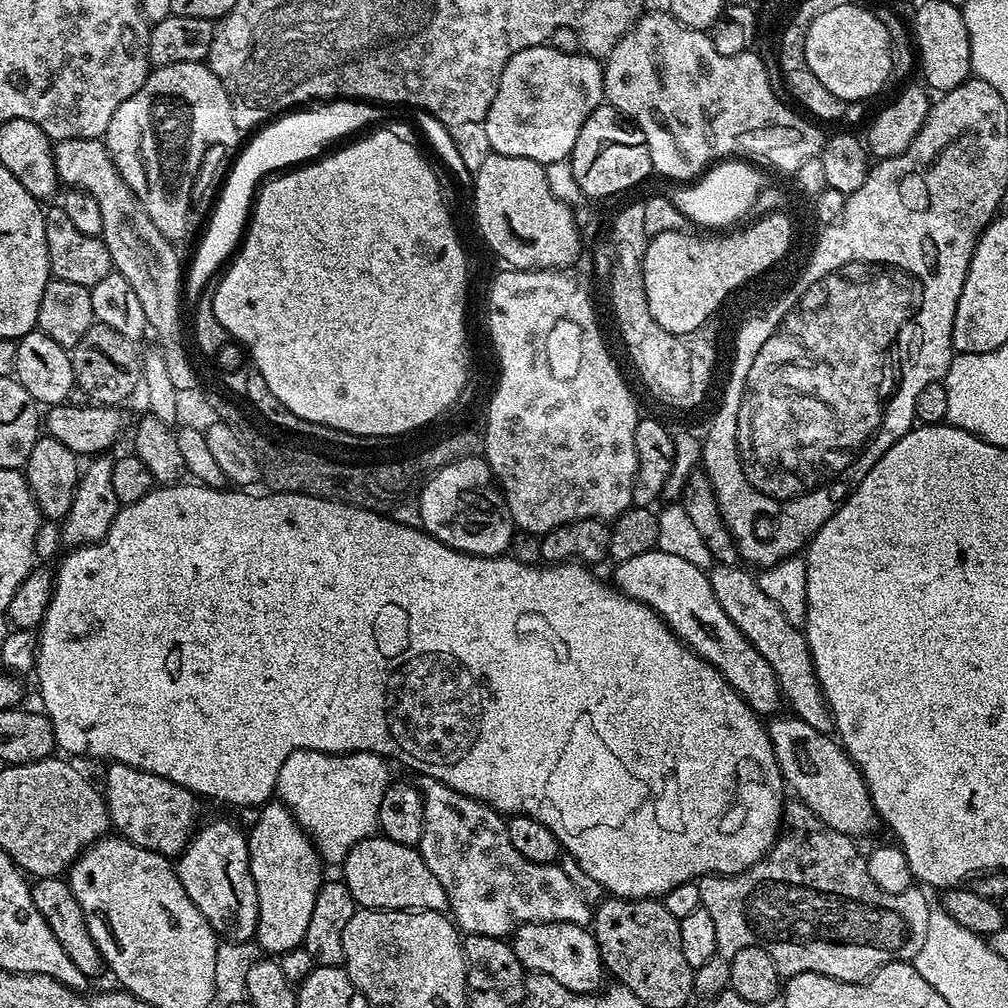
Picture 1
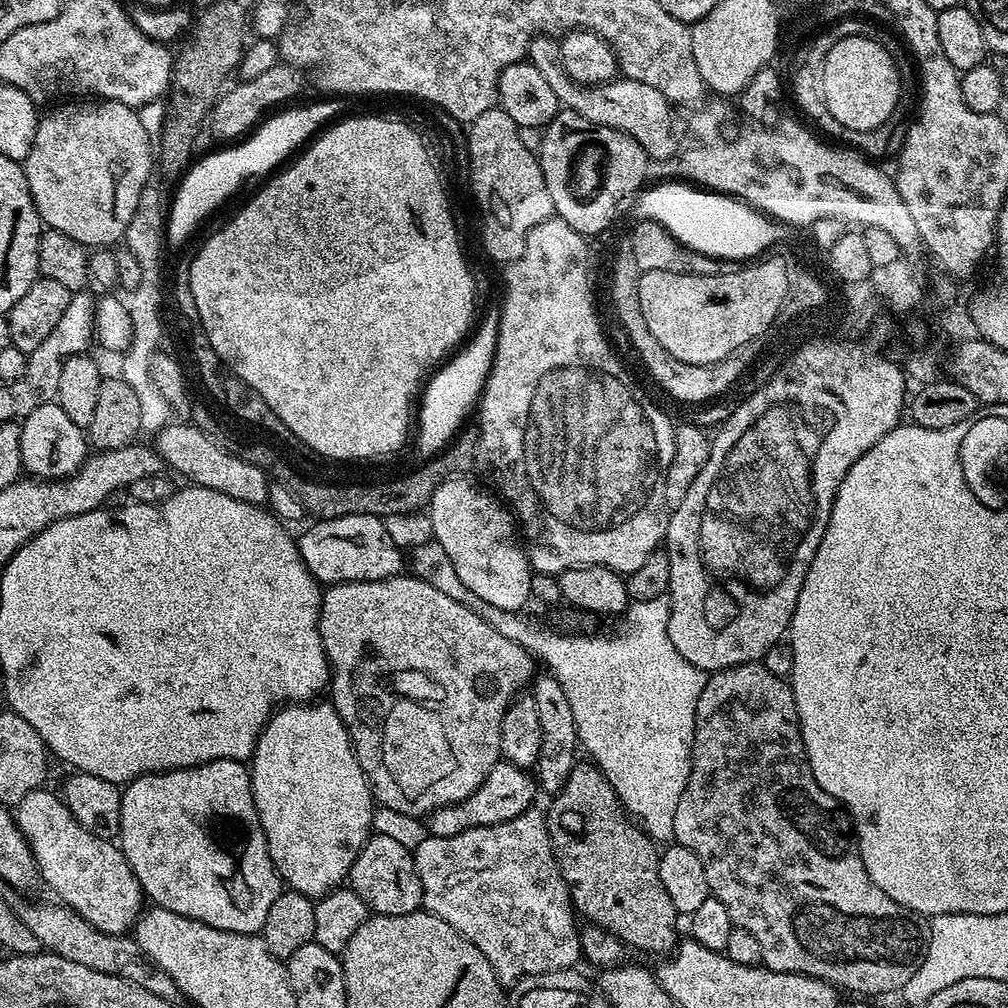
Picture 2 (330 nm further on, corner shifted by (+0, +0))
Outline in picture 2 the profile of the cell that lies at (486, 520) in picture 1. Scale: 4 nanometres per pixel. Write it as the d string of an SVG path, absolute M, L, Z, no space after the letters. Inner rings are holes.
M468 478L442 482L438 490L434 490L430 505L432 535L442 550L446 550L450 562L454 562L466 590L478 594L478 598L490 606L519 613L520 607L529 603L534 569L517 535L518 524L513 513L493 496L471 484Z

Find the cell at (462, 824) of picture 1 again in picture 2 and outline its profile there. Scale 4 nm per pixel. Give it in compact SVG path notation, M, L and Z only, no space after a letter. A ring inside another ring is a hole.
M527 808L518 814L518 818L510 818L498 826L478 826L453 836L429 834L414 850L416 869L422 882L423 907L450 922L454 930L474 942L474 946L486 954L486 962L490 962L504 986L518 983L523 976L576 968L582 960L581 929L576 928L578 916L552 852L548 821L538 808Z

